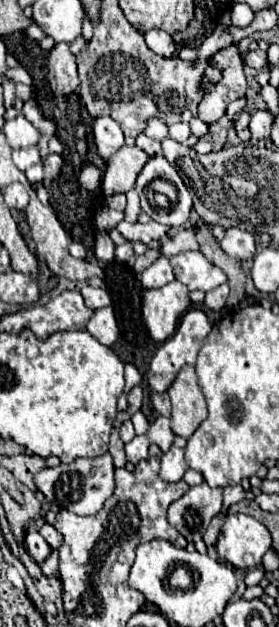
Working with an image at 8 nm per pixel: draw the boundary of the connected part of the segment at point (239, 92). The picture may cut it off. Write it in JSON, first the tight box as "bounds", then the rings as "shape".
{"bounds":[197,45,247,125],"shape":[[[237,45],[219,49],[209,59],[209,63],[213,63],[223,75],[221,81],[217,83],[211,83],[207,77],[203,77],[205,95],[197,107],[198,118],[210,125],[216,123],[225,114],[230,102],[245,95],[247,81],[243,75],[243,61]]]}

